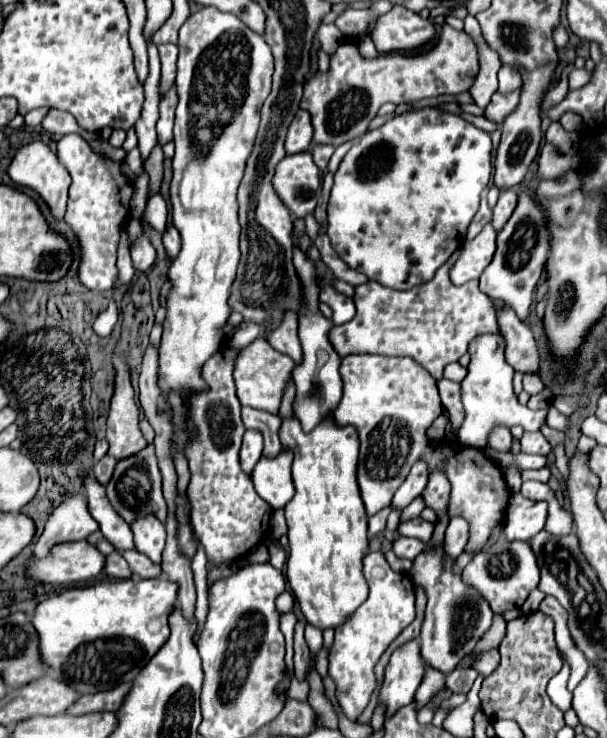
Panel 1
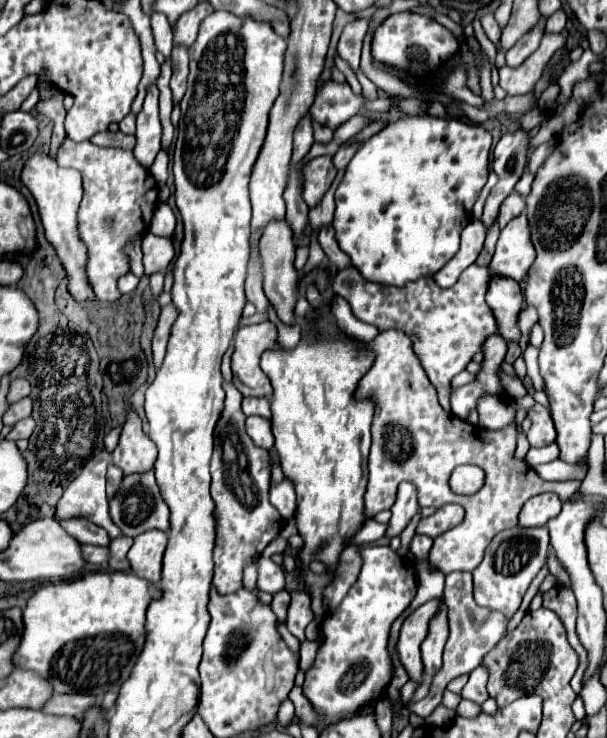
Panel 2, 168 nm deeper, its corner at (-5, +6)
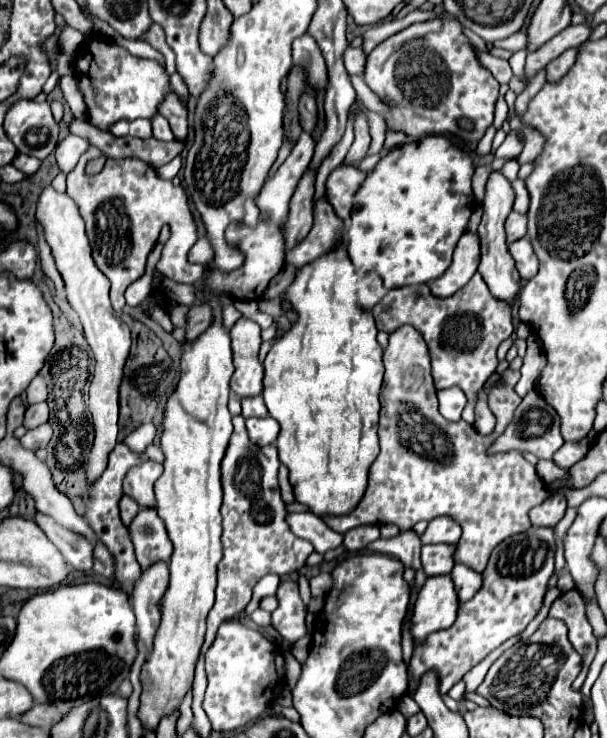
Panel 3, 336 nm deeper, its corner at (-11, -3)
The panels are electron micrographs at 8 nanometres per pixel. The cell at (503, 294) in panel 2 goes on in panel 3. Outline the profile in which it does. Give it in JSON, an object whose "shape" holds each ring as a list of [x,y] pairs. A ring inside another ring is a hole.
{"shape":[[[491,172],[489,182],[487,182],[487,194],[483,200],[483,220],[479,224],[479,238],[481,238],[481,264],[479,264],[479,274],[483,276],[485,284],[489,286],[491,294],[501,300],[507,302],[509,306],[513,304],[515,296],[521,290],[521,276],[515,268],[515,260],[511,258],[509,250],[507,250],[507,242],[505,242],[505,220],[509,216],[509,212],[513,210],[513,200],[515,200],[515,192],[511,182],[503,176],[503,172]]]}

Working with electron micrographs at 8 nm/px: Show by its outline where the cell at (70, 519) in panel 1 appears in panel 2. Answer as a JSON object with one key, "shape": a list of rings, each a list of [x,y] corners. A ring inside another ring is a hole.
{"shape":[[[101,451],[97,455],[93,455],[93,459],[89,459],[89,463],[83,467],[81,475],[77,479],[73,479],[73,483],[69,483],[69,487],[65,489],[59,505],[57,505],[57,517],[61,519],[71,519],[71,517],[83,517],[93,521],[95,525],[103,527],[111,537],[119,537],[121,529],[111,521],[109,515],[109,501],[105,495],[105,473],[107,473],[107,465],[111,463],[111,453],[109,451]]]}

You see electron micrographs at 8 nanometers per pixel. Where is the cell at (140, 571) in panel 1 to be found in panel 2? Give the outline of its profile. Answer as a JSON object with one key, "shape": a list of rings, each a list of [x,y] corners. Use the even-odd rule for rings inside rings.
{"shape":[[[121,535],[117,539],[109,541],[109,567],[113,571],[129,571],[129,561],[127,561],[127,551],[133,545],[133,539]]]}

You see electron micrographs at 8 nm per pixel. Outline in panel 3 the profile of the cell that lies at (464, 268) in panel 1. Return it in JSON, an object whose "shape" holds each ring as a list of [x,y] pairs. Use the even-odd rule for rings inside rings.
{"shape":[[[465,232],[455,248],[455,258],[453,258],[453,264],[449,266],[449,270],[441,278],[437,278],[429,284],[431,294],[445,298],[445,296],[451,296],[453,292],[457,292],[459,288],[463,288],[471,280],[471,276],[477,272],[479,260],[481,260],[479,236]]]}

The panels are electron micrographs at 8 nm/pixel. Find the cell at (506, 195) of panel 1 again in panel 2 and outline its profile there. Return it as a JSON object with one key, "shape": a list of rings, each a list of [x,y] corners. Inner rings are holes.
{"shape":[[[511,193],[503,205],[501,205],[501,211],[499,211],[499,217],[497,217],[497,223],[499,227],[503,229],[511,219],[515,219],[517,215],[521,215],[525,211],[525,199],[519,195],[519,193]]]}

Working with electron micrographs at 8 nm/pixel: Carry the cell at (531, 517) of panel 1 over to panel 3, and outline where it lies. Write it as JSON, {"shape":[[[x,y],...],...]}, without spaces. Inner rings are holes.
{"shape":[[[551,496],[551,500],[545,500],[543,504],[535,506],[535,508],[529,512],[531,524],[533,524],[533,526],[549,526],[549,528],[555,528],[557,522],[563,518],[565,508],[567,508],[567,506],[565,506],[563,496]]]}

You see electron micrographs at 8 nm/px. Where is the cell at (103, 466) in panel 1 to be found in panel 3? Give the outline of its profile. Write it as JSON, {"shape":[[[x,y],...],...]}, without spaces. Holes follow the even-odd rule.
{"shape":[[[123,494],[121,502],[119,502],[119,510],[121,510],[121,520],[123,520],[123,524],[127,526],[127,524],[133,520],[135,512],[139,510],[139,504],[137,504],[135,500],[131,500],[131,496]]]}

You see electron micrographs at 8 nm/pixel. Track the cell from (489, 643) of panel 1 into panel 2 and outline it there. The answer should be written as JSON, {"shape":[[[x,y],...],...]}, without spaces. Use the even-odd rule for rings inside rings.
{"shape":[[[467,571],[449,573],[445,579],[443,599],[449,609],[449,639],[447,639],[445,651],[443,651],[443,669],[433,677],[429,695],[421,701],[407,705],[407,709],[419,717],[429,717],[433,713],[433,709],[441,703],[441,695],[443,695],[443,689],[447,687],[447,683],[451,679],[455,679],[463,673],[471,673],[475,667],[479,667],[483,655],[489,653],[507,635],[507,619],[501,613],[485,611],[483,607],[475,605],[471,573],[467,573]]]}

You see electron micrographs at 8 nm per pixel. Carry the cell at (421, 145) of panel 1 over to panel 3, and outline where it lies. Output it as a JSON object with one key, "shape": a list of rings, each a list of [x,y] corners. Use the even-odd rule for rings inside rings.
{"shape":[[[437,134],[437,136],[423,136],[421,140],[413,140],[413,142],[407,142],[403,146],[397,146],[395,150],[389,150],[379,162],[377,166],[367,174],[365,182],[359,186],[359,190],[355,192],[353,196],[353,208],[351,208],[351,220],[349,220],[349,226],[347,226],[347,254],[353,262],[353,266],[357,270],[367,270],[367,272],[375,272],[383,286],[387,290],[393,290],[393,288],[403,288],[403,286],[415,286],[415,284],[429,284],[431,280],[439,278],[445,274],[445,270],[451,266],[451,260],[453,260],[453,250],[459,242],[459,236],[463,236],[467,232],[467,224],[469,224],[469,218],[471,218],[471,212],[475,208],[475,198],[473,198],[473,188],[471,188],[471,178],[473,178],[473,172],[475,172],[475,160],[473,160],[473,152],[457,146],[453,140],[449,140],[447,136],[443,134]]]}

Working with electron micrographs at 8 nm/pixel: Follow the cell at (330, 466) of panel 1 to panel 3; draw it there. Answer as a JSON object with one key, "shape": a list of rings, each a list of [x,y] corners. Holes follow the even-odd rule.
{"shape":[[[345,242],[333,252],[305,264],[295,282],[287,288],[287,300],[299,312],[299,320],[281,340],[273,344],[265,366],[263,398],[269,416],[281,426],[277,438],[279,460],[289,468],[289,482],[295,500],[305,504],[315,516],[345,516],[359,506],[367,490],[367,474],[379,454],[379,392],[383,384],[383,348],[377,342],[375,320],[369,314],[383,296],[385,288],[375,276],[357,272],[345,252]]]}

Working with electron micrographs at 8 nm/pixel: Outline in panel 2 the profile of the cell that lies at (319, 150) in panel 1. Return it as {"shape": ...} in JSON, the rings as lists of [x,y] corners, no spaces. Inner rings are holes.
{"shape":[[[313,121],[313,131],[315,131],[315,141],[317,141],[317,143],[327,143],[327,141],[331,141],[331,137],[333,137],[333,131],[331,131],[329,127],[319,125],[319,123],[315,123],[315,121]]]}

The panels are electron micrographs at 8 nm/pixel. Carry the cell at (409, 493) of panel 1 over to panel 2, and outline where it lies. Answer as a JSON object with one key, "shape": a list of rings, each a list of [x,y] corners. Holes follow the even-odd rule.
{"shape":[[[403,483],[399,487],[399,495],[397,495],[397,501],[395,505],[391,507],[391,519],[387,523],[387,531],[385,535],[387,537],[397,537],[403,533],[403,529],[409,525],[409,521],[413,519],[413,515],[419,511],[419,505],[417,505],[417,493],[415,493],[415,487],[411,483]]]}

